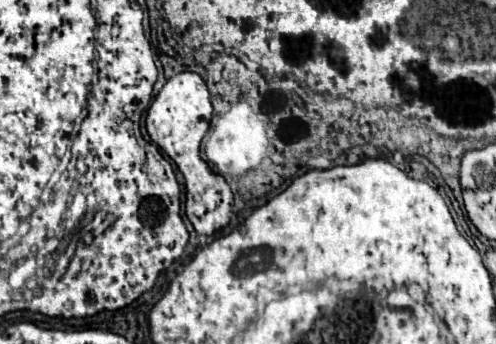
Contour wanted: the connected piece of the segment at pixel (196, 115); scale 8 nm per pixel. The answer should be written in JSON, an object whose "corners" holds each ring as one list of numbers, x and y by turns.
{"corners":[[178,73,164,83,160,93,154,97,148,115,146,115,146,131,170,159,176,161,186,185,186,217,194,225,200,235,214,235,222,227,228,225,232,215,232,191,224,177,210,171,206,161,200,157,200,141,208,131,212,117,210,93,206,83,198,73]]}

